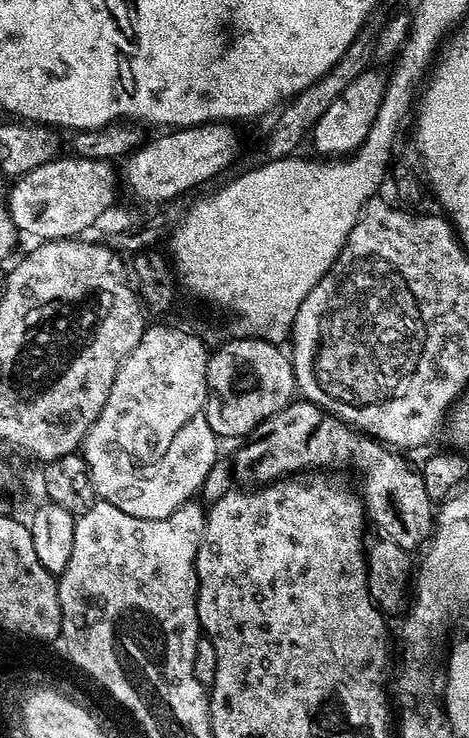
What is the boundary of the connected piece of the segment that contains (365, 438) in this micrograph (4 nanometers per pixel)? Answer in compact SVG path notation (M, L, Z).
M300 398L291 404L287 404L281 412L275 412L273 416L270 418L266 418L266 422L262 422L257 428L252 431L248 437L243 441L244 444L240 449L236 452L236 460L234 459L234 475L235 479L239 481L241 485L244 486L263 486L266 484L272 484L275 480L281 478L291 477L293 474L304 474L309 470L324 470L320 468L344 468L349 464L350 467L353 468L354 471L357 472L358 475L361 476L364 481L361 482L360 488L358 487L359 495L362 497L364 501L364 508L367 514L367 517L377 524L378 527L381 528L383 535L387 537L387 539L393 540L395 544L398 546L402 546L403 548L409 550L419 549L421 545L427 541L428 537L432 535L432 529L434 527L434 501L430 499L430 497L426 494L426 486L423 485L423 478L421 473L417 471L415 468L412 469L410 465L407 464L406 461L403 460L403 455L397 454L391 447L385 446L381 441L371 437L366 432L361 432L359 428L353 428L350 424L345 424L343 420L339 420L337 416L332 416L328 412L324 412L321 410L317 404L310 404L307 400Z

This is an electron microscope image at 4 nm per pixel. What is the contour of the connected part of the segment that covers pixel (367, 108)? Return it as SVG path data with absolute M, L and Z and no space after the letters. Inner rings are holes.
M373 64L362 72L329 108L326 108L326 112L320 116L320 120L310 133L310 143L312 142L317 155L336 158L349 155L359 148L373 126L374 118L377 117L378 107L385 96L390 76L387 67Z

